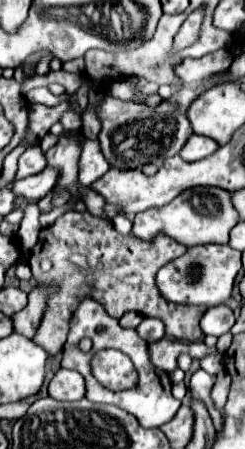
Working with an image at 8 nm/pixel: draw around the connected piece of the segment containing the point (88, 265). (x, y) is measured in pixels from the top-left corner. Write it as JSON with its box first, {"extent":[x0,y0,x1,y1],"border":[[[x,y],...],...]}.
{"extent":[28,211,208,359],"border":[[[66,211],[62,217],[56,219],[54,225],[44,227],[40,231],[40,241],[32,249],[30,261],[28,261],[30,267],[32,267],[34,279],[40,285],[50,285],[50,281],[54,281],[58,285],[58,293],[54,293],[54,297],[50,297],[50,301],[46,301],[46,313],[42,315],[42,325],[38,327],[38,333],[34,335],[34,343],[42,345],[50,359],[56,353],[60,353],[64,349],[64,343],[66,343],[70,315],[74,313],[74,307],[78,307],[78,303],[86,297],[102,303],[110,317],[120,319],[128,311],[134,311],[134,313],[140,313],[140,315],[146,315],[146,317],[158,317],[158,319],[164,321],[166,335],[170,339],[200,341],[202,339],[200,317],[208,307],[204,307],[204,305],[174,305],[174,303],[166,301],[156,287],[158,269],[164,267],[168,261],[184,255],[184,253],[186,253],[186,247],[178,241],[172,241],[166,235],[156,235],[152,241],[140,241],[134,235],[120,235],[114,227],[110,229],[110,225],[104,219],[98,219],[98,217],[90,215],[88,211],[84,211],[84,213]]]}

